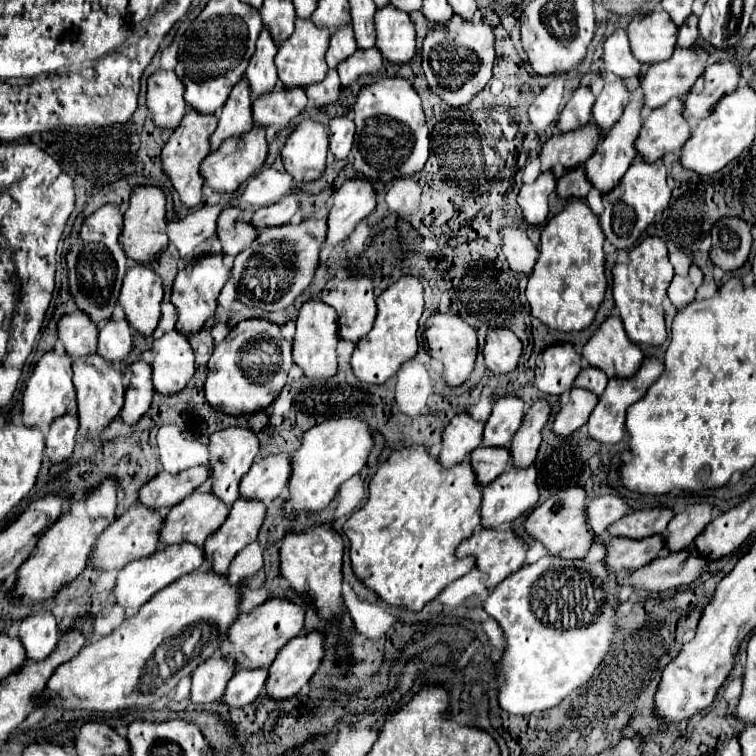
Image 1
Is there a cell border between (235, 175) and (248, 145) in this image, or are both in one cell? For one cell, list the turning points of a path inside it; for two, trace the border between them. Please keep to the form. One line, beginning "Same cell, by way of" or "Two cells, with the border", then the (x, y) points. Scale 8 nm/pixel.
Same cell, by way of (242, 160)

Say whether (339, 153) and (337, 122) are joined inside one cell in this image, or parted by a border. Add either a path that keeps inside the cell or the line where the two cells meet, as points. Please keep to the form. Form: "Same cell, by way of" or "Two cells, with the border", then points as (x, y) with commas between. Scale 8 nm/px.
Same cell, by way of (341, 138)

